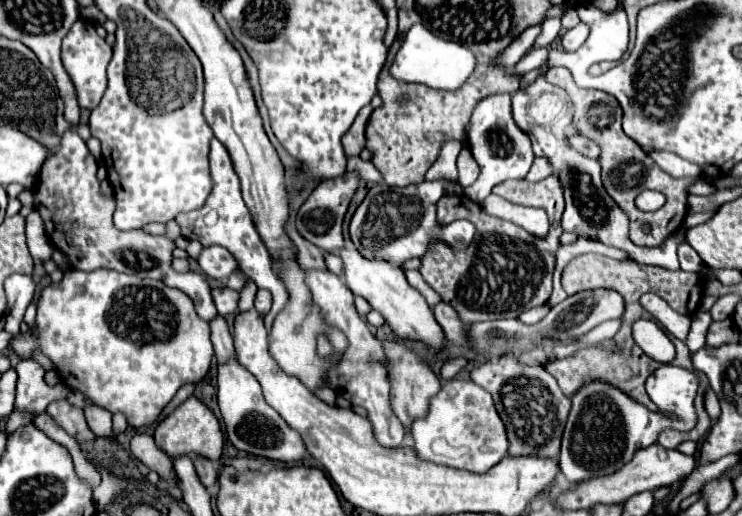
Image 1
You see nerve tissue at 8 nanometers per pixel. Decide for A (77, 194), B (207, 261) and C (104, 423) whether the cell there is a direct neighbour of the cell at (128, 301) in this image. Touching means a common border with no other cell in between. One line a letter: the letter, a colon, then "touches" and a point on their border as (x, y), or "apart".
A: touches (151, 279)
B: apart
C: touches (103, 407)

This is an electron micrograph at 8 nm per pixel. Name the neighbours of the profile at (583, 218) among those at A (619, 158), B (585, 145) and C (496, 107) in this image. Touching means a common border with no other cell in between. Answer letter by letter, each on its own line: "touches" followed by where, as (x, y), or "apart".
A: touches (609, 193)
B: touches (576, 148)
C: touches (519, 127)

